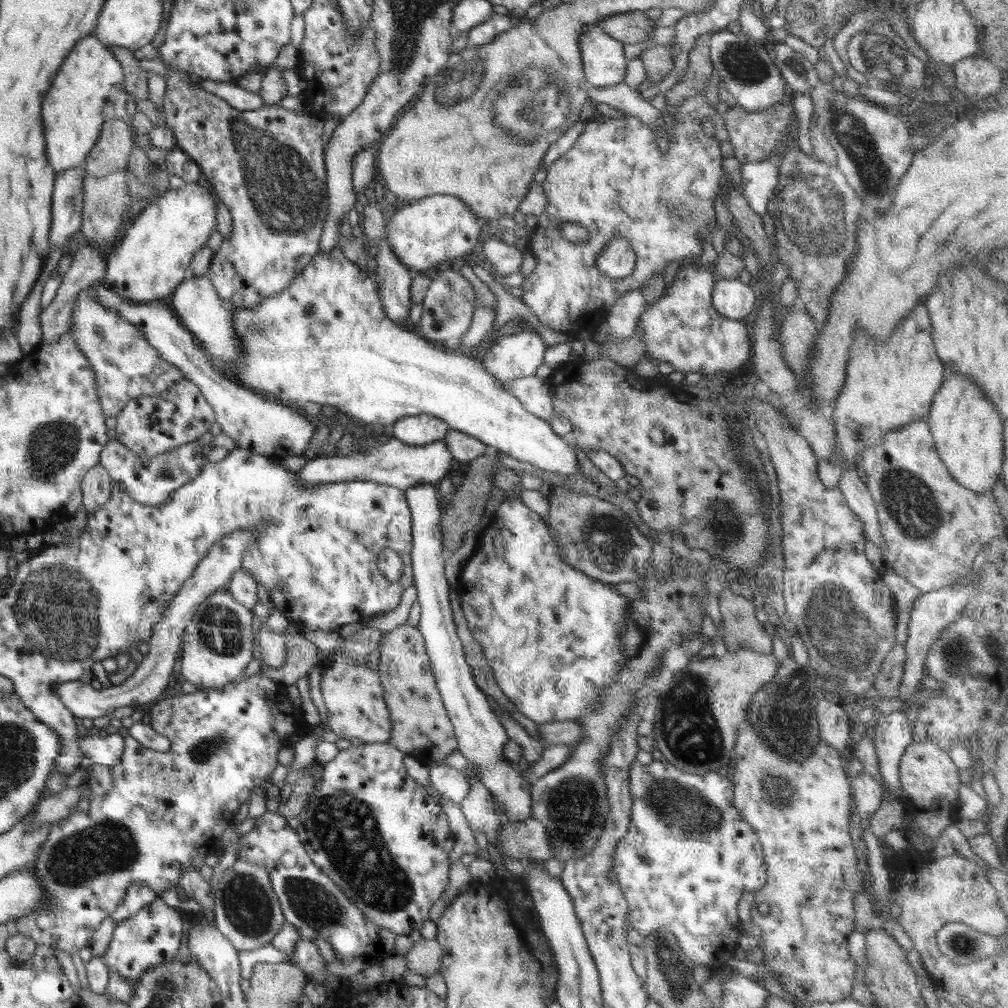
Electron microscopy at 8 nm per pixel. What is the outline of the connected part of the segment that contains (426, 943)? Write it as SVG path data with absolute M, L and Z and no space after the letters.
M436 939L416 941L404 955L408 971L425 978L439 973L442 957L443 950Z

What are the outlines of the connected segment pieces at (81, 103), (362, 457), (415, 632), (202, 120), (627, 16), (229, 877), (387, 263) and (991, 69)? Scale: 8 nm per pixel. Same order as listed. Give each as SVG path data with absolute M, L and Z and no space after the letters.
M88 35L75 44L43 99L47 157L57 176L84 163L106 120L118 118L132 124L132 119L126 114L124 79L123 65L103 41Z
M390 438L377 449L370 450L368 453L316 456L295 473L296 476L299 476L300 483L306 485L308 489L314 485L325 483L373 480L379 484L391 485L405 491L423 482L437 484L447 477L447 472L454 459L444 439L425 445L409 445L396 438Z
M410 623L382 634L377 648L380 649L379 679L383 686L383 697L390 713L392 730L388 744L395 746L408 756L414 756L426 765L443 764L443 760L457 748L452 723L446 718L430 659L425 651L425 640L419 629Z
M168 69L166 71L166 87L163 100L163 111L167 127L174 132L178 143L178 148L188 154L199 166L202 174L206 176L210 187L216 197L222 201L228 208L232 217L232 230L228 238L223 239L222 244L215 253L208 267L206 278L214 285L217 295L227 306L231 308L251 309L255 304L260 304L262 299L267 296L275 295L290 286L295 276L298 276L303 268L319 253L319 244L323 226L327 219L327 210L329 207L329 194L327 191L327 170L325 167L325 149L322 145L322 132L324 132L324 120L318 120L308 113L306 108L298 112L296 110L284 109L280 104L264 105L257 112L242 112L227 103L223 98L211 92L205 91L200 86L200 79L193 76L192 73Z
M634 11L610 16L596 24L606 34L623 44L634 44L648 39L648 32L657 26L657 21L650 21L646 12Z
M236 860L220 875L214 892L215 927L232 943L236 950L256 950L267 945L285 922L278 898L272 891L266 869Z
M386 240L375 244L377 246L377 252L373 252L373 255L377 262L377 271L374 279L384 314L398 325L405 325L407 322L411 324L409 314L413 302L411 301L409 292L415 273L396 258L395 252L393 252L391 245Z
M980 54L963 58L952 68L958 90L976 105L994 95L1002 86L1002 71Z

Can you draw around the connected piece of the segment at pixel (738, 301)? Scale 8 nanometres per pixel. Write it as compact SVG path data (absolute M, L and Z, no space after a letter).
M717 278L712 293L713 307L724 316L739 321L750 316L758 305L758 292L740 279Z

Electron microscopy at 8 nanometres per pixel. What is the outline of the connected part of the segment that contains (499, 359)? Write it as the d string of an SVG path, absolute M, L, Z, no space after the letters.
M525 325L519 334L492 341L482 365L507 390L510 381L536 375L546 348L534 325Z

